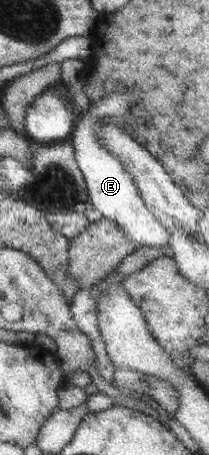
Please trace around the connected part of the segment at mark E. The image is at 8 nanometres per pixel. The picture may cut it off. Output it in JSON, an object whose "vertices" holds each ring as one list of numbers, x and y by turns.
{"vertices":[[85,115,83,119,76,123,75,130,73,131,72,142,74,145,76,162,79,169,82,171,84,180,86,181,87,191,95,210,100,212,103,218,111,221,113,227,119,227,124,231,126,236,129,236,133,241,138,243,138,248,145,247,161,247,167,246,170,240,170,233,165,229,165,226,147,209,141,194,138,192,136,183,133,181,133,176,125,171,124,165,114,155,111,155,106,149,98,142,94,136,94,122,95,117]]}

